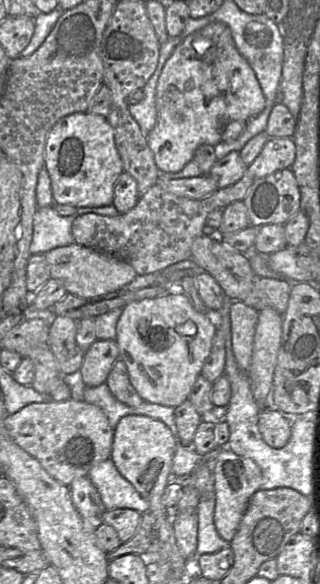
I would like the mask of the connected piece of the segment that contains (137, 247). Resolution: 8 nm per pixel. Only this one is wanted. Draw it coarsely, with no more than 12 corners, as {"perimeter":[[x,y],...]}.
{"perimeter":[[269,138],[236,183],[202,199],[155,184],[127,213],[87,213],[75,243],[138,275],[191,259],[210,212],[291,168],[292,138]]}

